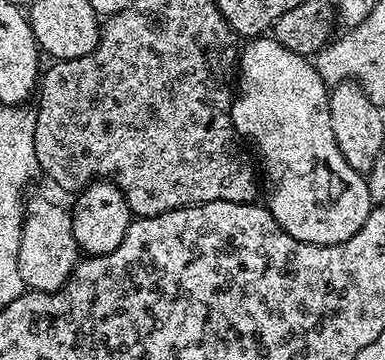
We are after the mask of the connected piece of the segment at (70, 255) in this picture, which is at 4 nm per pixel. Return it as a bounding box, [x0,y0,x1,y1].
[18,199,80,291]

